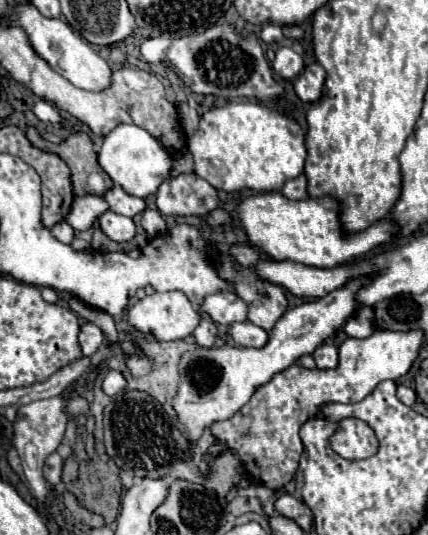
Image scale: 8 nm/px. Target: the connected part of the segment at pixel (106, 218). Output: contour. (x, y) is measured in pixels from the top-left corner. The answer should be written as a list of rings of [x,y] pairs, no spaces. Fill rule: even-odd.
[[[107,210],[99,216],[99,222],[101,230],[115,242],[129,242],[135,236],[135,222],[127,216]]]

